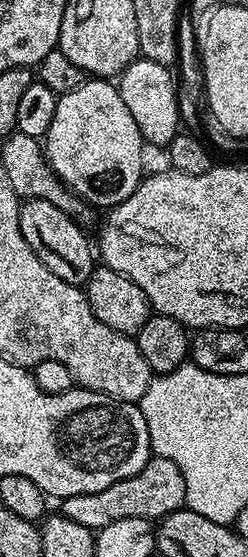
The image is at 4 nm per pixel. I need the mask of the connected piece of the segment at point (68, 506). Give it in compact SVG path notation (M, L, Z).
M152 456L138 470L138 474L130 474L130 478L122 478L114 482L114 486L106 486L106 490L98 490L94 494L74 494L63 497L59 501L59 515L78 522L78 526L86 526L99 530L110 526L110 522L122 522L122 518L146 518L156 522L169 516L171 512L185 507L186 482L182 482L182 470L174 466L170 458Z

